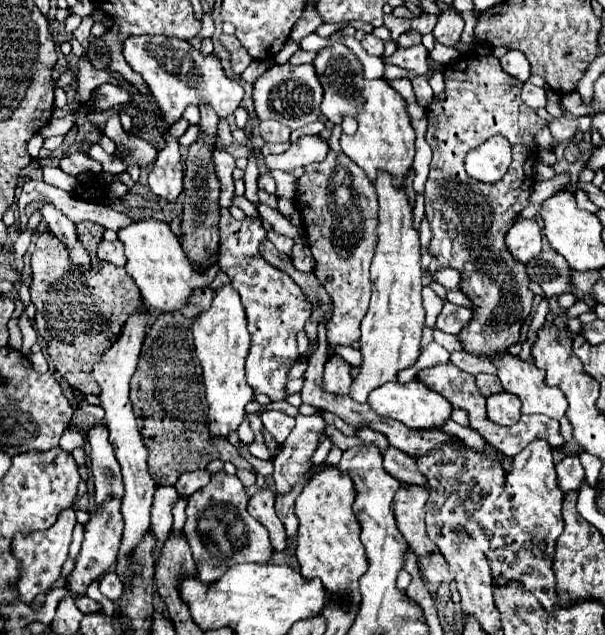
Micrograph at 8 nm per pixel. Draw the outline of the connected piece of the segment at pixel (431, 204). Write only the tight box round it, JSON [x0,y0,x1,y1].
[425,55,545,355]

